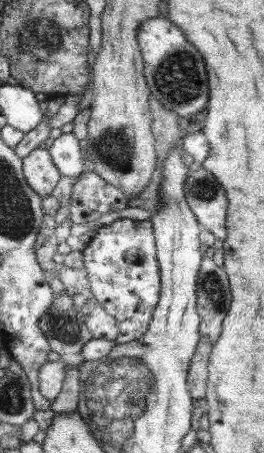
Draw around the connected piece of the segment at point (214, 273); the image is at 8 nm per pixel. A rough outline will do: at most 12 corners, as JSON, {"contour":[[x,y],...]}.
{"contour":[[203,257],[199,338],[218,340],[231,297],[226,273]]}

